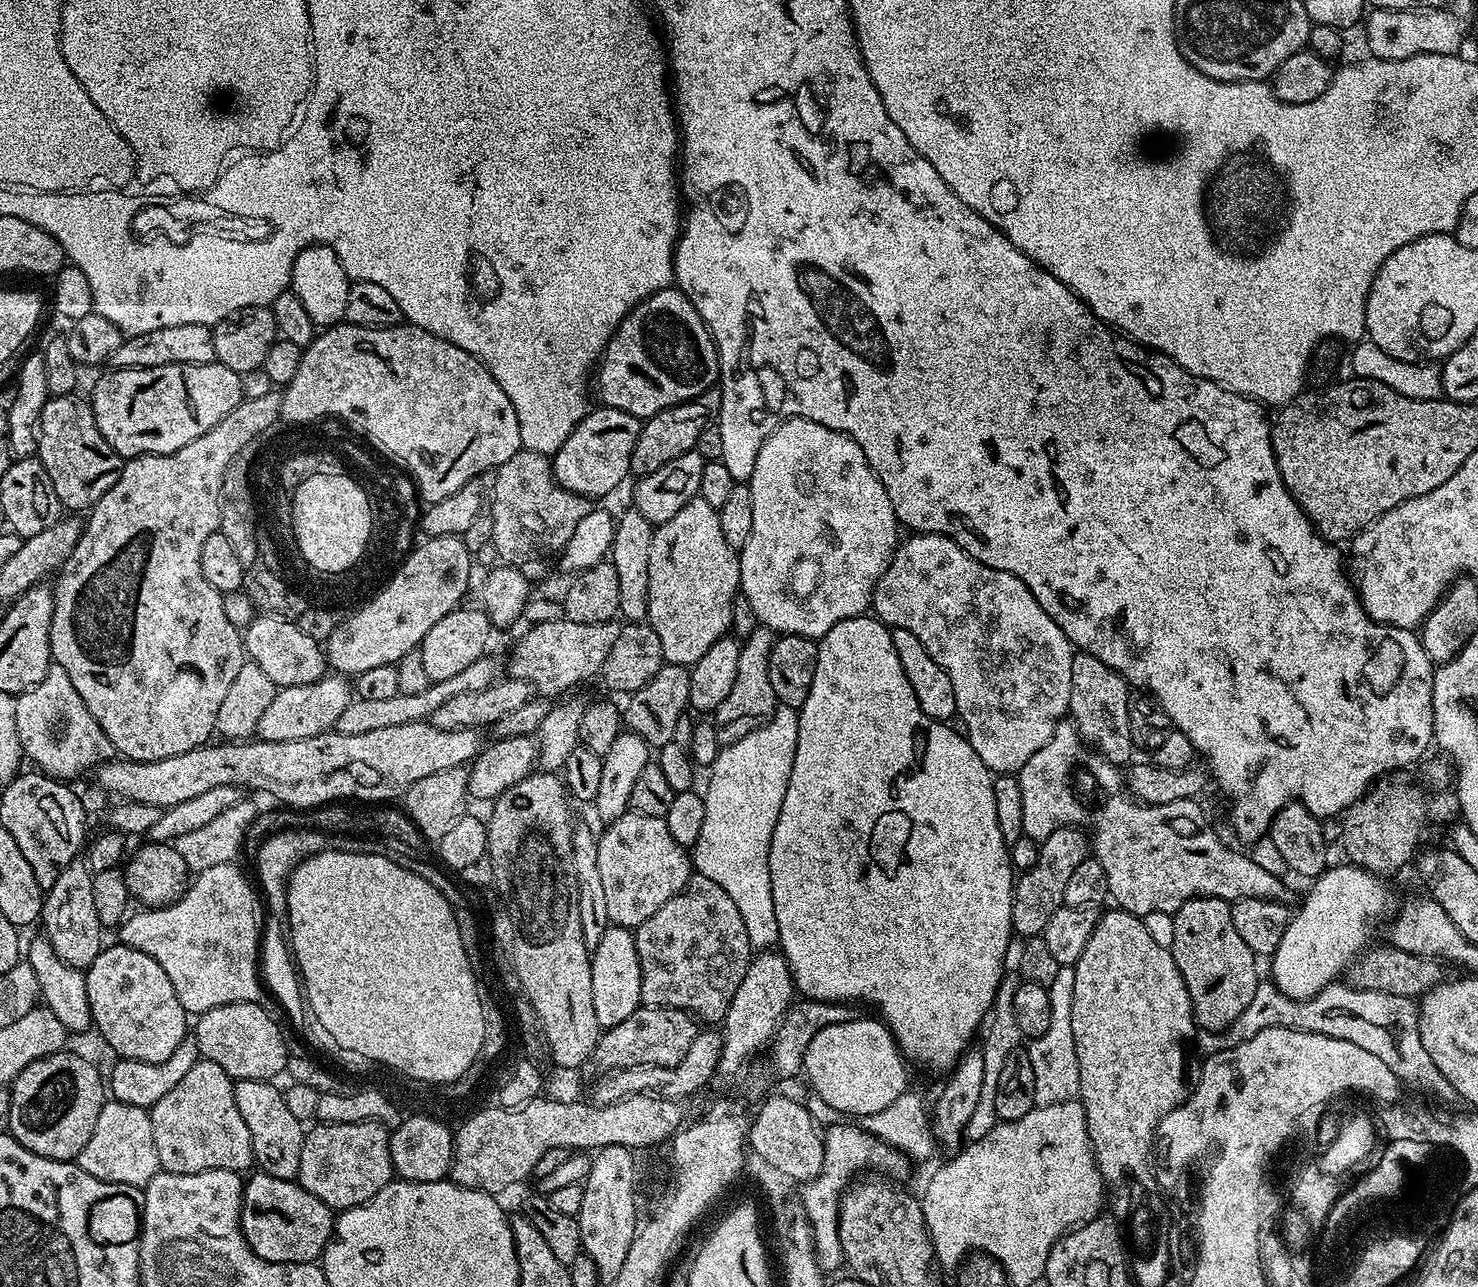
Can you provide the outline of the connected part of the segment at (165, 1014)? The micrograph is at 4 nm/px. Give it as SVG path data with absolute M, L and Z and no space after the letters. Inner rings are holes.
M113 942L109 948L108 945L101 947L98 958L94 958L94 962L86 970L86 994L90 998L90 1010L95 1031L100 1031L101 1038L117 1052L115 1054L117 1057L138 1062L154 1062L155 1064L166 1062L166 1058L170 1058L170 1054L174 1054L174 1050L178 1050L178 1042L182 1042L184 1037L189 1035L189 1013L185 1012L182 1002L178 1002L178 994L174 994L174 986L170 982L170 978L166 978L166 970L162 970L162 966L158 966L158 962L154 962L154 958L150 958L150 954L142 954L142 950L134 950L119 942Z

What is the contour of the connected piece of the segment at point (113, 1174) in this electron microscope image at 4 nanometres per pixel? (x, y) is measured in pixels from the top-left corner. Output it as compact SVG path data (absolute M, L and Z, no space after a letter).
M109 1099L102 1106L102 1114L98 1114L90 1142L82 1146L75 1163L86 1170L86 1174L94 1174L94 1178L102 1182L118 1184L125 1189L139 1189L148 1184L150 1178L154 1178L162 1170L158 1150L154 1146L154 1126L149 1109Z

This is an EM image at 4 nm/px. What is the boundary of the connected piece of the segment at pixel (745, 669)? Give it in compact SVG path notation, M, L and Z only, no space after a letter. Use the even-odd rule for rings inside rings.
M758 626L754 634L743 637L738 654L738 678L734 678L734 686L726 702L718 706L714 713L714 723L718 742L721 746L738 742L746 734L760 728L772 719L778 701L774 694L774 686L770 686L770 650L774 650L777 633L771 628Z

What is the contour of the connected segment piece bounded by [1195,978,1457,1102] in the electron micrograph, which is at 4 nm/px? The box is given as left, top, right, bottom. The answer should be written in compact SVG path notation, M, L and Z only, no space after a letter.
M1261 979L1260 984L1254 990L1254 998L1238 1018L1228 1028L1220 1032L1201 1031L1195 1037L1196 1044L1204 1051L1203 1055L1209 1057L1222 1050L1230 1050L1238 1046L1244 1040L1254 1038L1263 1028L1297 1028L1303 1032L1313 1032L1314 1034L1326 1034L1330 1038L1342 1038L1342 1042L1354 1042L1354 1046L1362 1046L1370 1054L1375 1054L1377 1058L1382 1058L1390 1070L1400 1079L1401 1085L1413 1084L1416 1088L1425 1088L1428 1092L1433 1092L1438 1099L1448 1102L1457 1099L1454 1086L1446 1080L1445 1075L1430 1062L1430 1054L1426 1054L1426 1046L1422 1046L1422 1034L1420 1033L1420 1009L1415 999L1408 999L1398 994L1379 993L1378 990L1358 989L1349 986L1344 982L1328 984L1316 996L1311 996L1308 1000L1292 1000L1286 994L1278 990L1278 986L1272 983L1271 979Z

